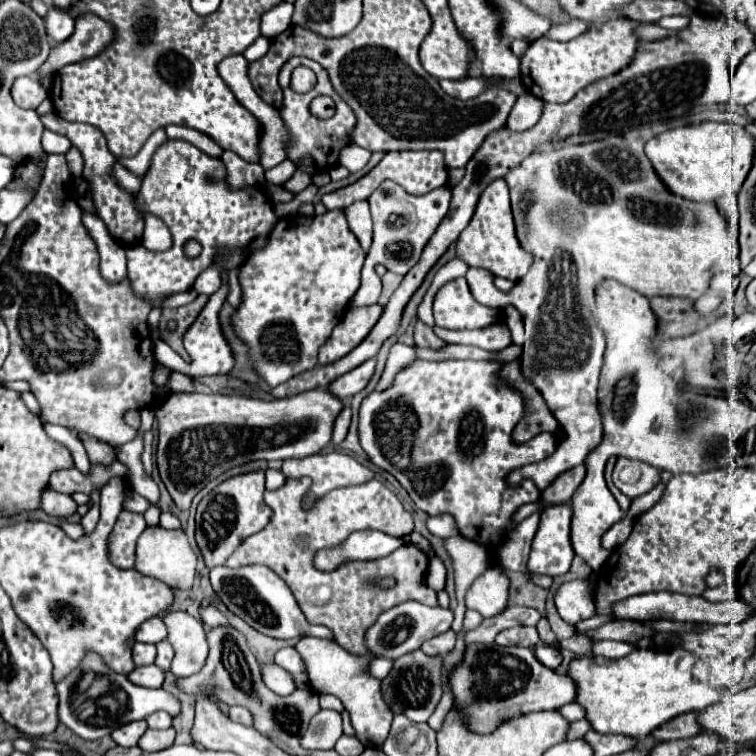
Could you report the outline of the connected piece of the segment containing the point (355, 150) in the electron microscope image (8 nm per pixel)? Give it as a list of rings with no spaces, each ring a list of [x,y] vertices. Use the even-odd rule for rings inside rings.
[[[351,143],[351,147],[347,147],[343,153],[341,153],[341,165],[345,165],[347,169],[351,171],[359,171],[367,165],[367,161],[371,159],[371,151]]]

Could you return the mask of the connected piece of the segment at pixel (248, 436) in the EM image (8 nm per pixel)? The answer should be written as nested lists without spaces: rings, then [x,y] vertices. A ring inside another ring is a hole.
[[[305,391],[287,399],[249,399],[227,395],[173,393],[157,409],[157,467],[161,481],[179,509],[189,509],[193,497],[215,477],[249,461],[309,457],[331,443],[333,421],[343,403],[329,391]]]

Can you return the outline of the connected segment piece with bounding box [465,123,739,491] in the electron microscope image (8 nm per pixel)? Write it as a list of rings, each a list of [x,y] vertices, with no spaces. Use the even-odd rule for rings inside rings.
[[[659,123],[649,129],[629,131],[621,137],[587,143],[593,145],[593,149],[597,147],[597,155],[583,155],[583,145],[571,145],[551,153],[533,153],[533,207],[525,207],[525,211],[521,211],[521,195],[525,195],[525,187],[517,187],[517,167],[505,177],[511,191],[517,239],[525,249],[533,253],[535,261],[529,273],[519,279],[509,293],[501,293],[493,283],[494,275],[485,269],[469,267],[465,277],[477,303],[501,309],[513,305],[523,315],[523,375],[533,381],[563,433],[567,435],[567,441],[561,441],[557,451],[549,459],[512,471],[506,478],[509,485],[515,486],[525,479],[531,479],[539,491],[545,491],[561,473],[581,465],[589,449],[593,449],[603,437],[597,387],[605,353],[605,333],[601,327],[597,327],[593,315],[593,295],[597,285],[605,279],[615,279],[631,287],[633,291],[643,293],[645,297],[663,295],[695,301],[707,291],[709,281],[715,275],[715,265],[719,265],[721,257],[739,255],[737,235],[729,231],[725,217],[719,213],[719,209],[715,209],[713,203],[689,203],[685,199],[679,199],[677,217],[677,197],[665,191],[663,183],[659,183],[649,159],[643,153],[643,145],[651,137],[667,129],[671,129],[669,123]]]

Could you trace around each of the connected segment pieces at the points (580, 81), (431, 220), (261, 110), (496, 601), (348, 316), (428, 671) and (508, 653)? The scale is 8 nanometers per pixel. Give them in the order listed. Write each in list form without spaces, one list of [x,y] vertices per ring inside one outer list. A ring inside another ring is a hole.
[[[617,19],[613,23],[605,23],[601,31],[583,33],[567,43],[549,39],[533,41],[525,57],[520,59],[520,78],[523,85],[531,94],[543,101],[567,103],[585,85],[605,75],[617,73],[619,67],[625,67],[625,63],[633,59],[637,47],[637,37],[633,35],[633,27],[637,27],[637,21]]]
[[[383,183],[367,201],[373,215],[373,245],[367,253],[367,259],[373,259],[375,265],[385,265],[389,271],[405,275],[419,261],[429,237],[447,215],[451,205],[451,189],[443,185],[427,195],[417,197],[407,193],[397,183]]]
[[[231,55],[219,63],[219,75],[225,79],[227,87],[233,91],[237,101],[251,111],[251,115],[261,123],[265,119],[265,107],[257,107],[257,93],[253,85],[249,85],[249,61],[243,55]]]
[[[493,559],[493,565],[481,577],[477,577],[469,587],[465,603],[469,609],[479,611],[483,617],[493,617],[505,609],[507,589],[509,589],[509,579]]]
[[[379,305],[349,309],[343,315],[341,323],[337,323],[337,327],[333,329],[331,337],[319,349],[319,363],[335,362],[355,349],[369,335],[379,317],[381,317]]]
[[[421,649],[411,651],[399,659],[393,661],[393,669],[385,679],[381,679],[381,693],[385,697],[385,703],[391,707],[395,715],[403,713],[415,723],[423,723],[431,717],[435,707],[441,701],[443,695],[443,659],[441,657],[429,657]]]
[[[469,643],[463,659],[449,671],[449,687],[455,699],[453,707],[461,713],[465,727],[479,735],[491,733],[501,723],[519,715],[553,711],[575,699],[573,681],[567,675],[557,675],[553,669],[541,665],[533,655],[533,649],[501,647],[497,643]]]

